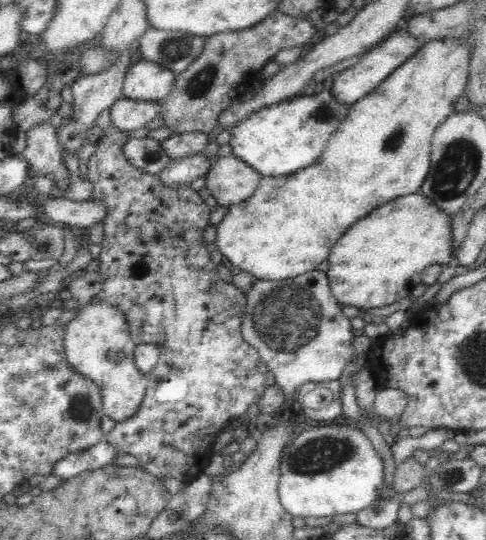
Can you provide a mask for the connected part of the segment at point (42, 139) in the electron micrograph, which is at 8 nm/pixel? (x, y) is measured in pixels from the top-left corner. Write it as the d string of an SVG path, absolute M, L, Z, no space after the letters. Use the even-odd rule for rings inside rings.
M41 121L25 131L24 159L29 168L37 174L43 174L57 180L61 191L67 189L69 173L62 161L61 150L57 143L55 127L50 121Z

